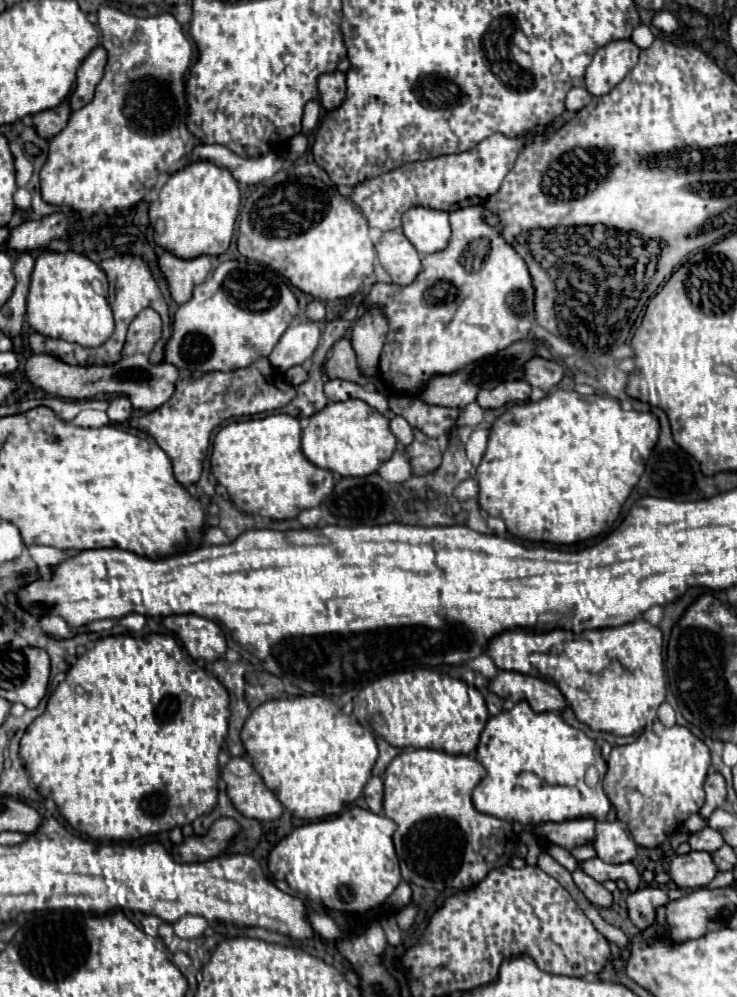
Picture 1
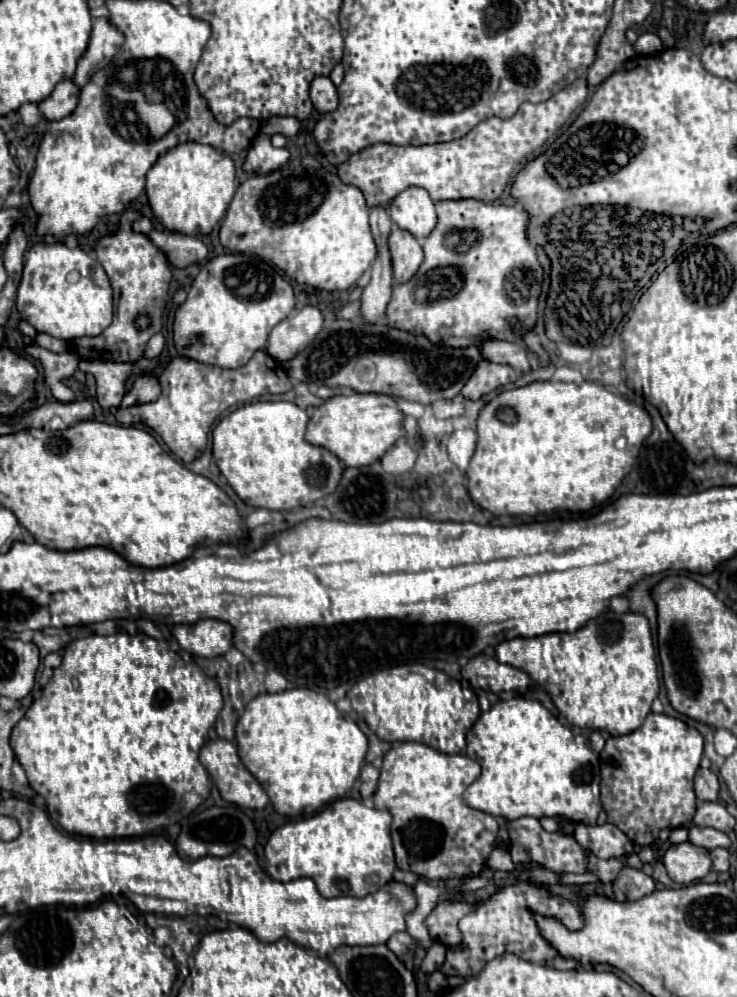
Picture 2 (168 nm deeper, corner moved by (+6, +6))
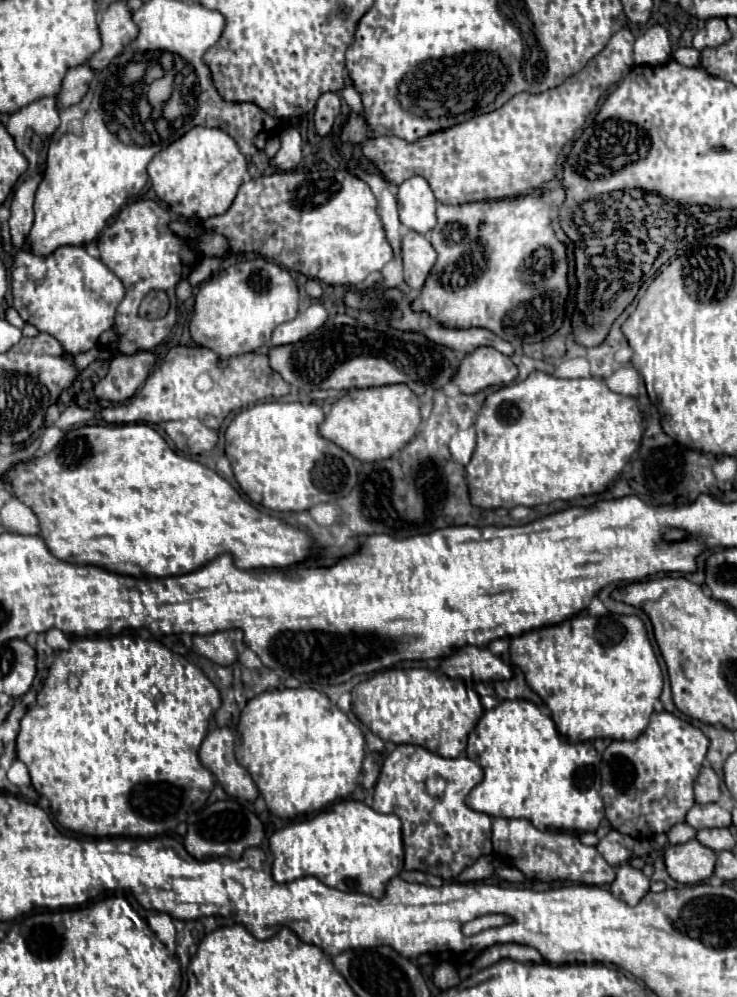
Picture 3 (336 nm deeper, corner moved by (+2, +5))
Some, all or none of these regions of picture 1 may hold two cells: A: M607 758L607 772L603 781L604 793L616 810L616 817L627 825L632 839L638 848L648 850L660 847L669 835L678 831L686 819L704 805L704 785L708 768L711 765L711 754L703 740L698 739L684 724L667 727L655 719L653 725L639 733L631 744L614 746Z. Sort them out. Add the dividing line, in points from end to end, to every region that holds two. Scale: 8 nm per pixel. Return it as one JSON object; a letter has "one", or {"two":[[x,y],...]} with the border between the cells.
{"A":"one"}

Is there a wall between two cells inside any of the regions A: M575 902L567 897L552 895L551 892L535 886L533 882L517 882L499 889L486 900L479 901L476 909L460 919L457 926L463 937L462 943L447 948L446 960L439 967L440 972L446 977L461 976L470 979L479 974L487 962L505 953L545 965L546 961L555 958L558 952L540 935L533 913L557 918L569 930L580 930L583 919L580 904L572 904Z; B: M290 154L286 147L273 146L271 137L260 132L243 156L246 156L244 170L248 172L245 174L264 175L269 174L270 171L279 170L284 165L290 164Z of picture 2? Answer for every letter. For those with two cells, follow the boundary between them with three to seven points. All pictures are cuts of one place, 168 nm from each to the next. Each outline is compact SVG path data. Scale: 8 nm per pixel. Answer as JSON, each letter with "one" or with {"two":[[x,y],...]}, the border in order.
{"A":"one","B":"one"}

